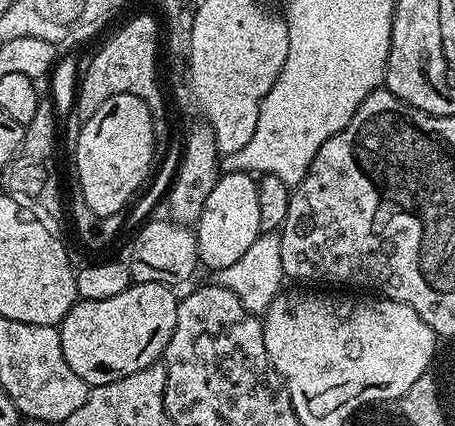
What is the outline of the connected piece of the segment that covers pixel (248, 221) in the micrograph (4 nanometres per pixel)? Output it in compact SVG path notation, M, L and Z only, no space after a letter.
M226 171L221 174L208 194L204 203L204 211L200 211L200 219L196 226L198 238L198 259L211 271L227 269L236 263L236 259L244 256L244 251L256 243L260 227L260 191L257 180L251 174L237 171Z

